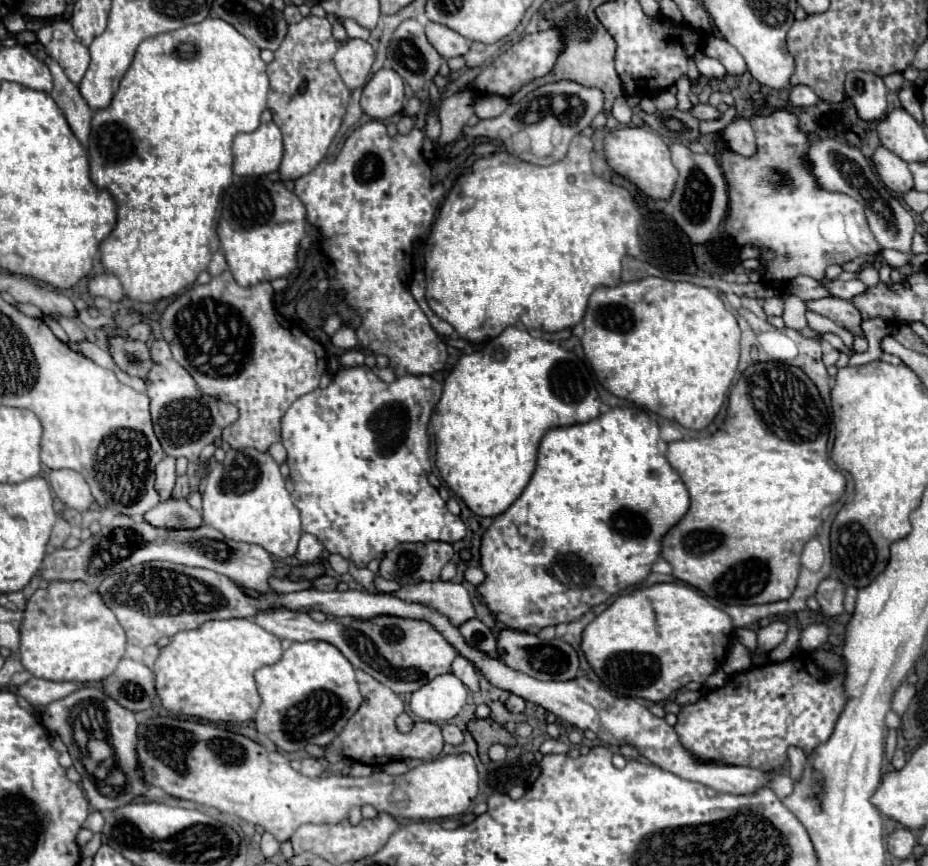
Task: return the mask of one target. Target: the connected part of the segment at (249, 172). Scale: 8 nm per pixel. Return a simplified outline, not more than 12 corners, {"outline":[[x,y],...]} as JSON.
{"outline":[[269,122],[233,142],[233,172],[265,176],[283,158],[281,130]]}

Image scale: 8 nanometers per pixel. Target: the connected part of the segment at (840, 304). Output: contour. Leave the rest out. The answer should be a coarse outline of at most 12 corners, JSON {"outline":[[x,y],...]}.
{"outline":[[825,296],[805,306],[861,334],[861,316],[849,300]]}

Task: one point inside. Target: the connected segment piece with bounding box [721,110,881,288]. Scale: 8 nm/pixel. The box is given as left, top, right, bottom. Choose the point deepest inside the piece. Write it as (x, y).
(774, 204)

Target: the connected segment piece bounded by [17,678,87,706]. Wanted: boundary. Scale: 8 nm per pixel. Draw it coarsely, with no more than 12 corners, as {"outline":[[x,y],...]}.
{"outline":[[31,678],[19,696],[47,706],[79,690],[81,682],[51,682]]}

